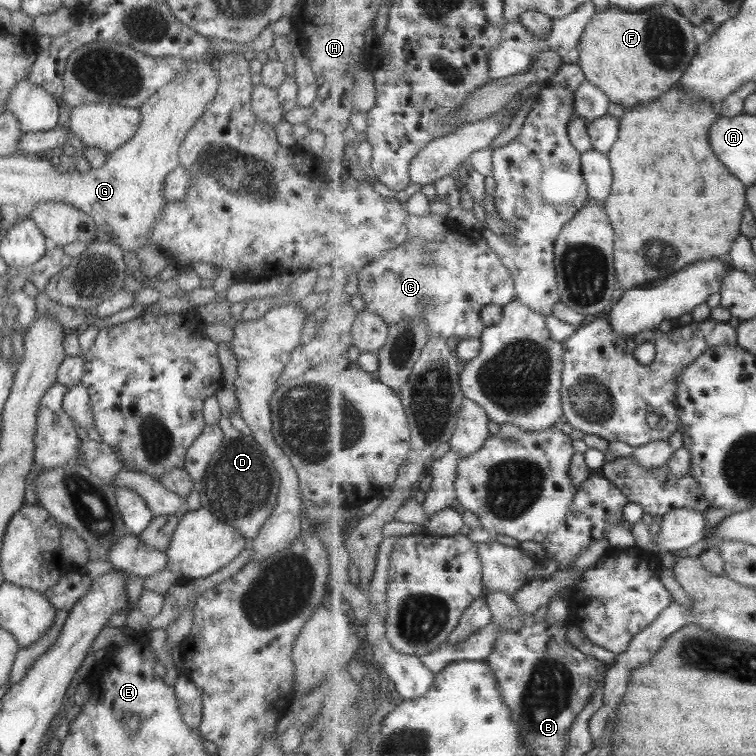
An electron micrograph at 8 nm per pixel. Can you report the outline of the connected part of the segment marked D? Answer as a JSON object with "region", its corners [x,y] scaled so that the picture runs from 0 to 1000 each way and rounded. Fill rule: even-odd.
{"region":[[[290,552],[287,560],[294,569],[295,583],[275,611],[269,632],[255,644],[266,656],[266,671],[278,675],[290,690],[307,696],[332,717],[366,664],[370,632],[358,607],[348,599],[333,575],[321,575],[308,567],[302,552]]]}

